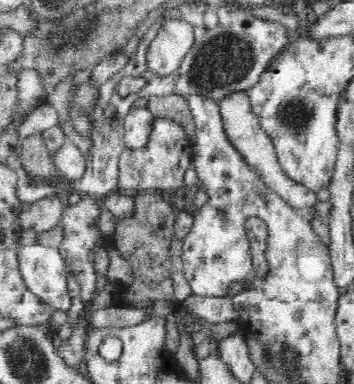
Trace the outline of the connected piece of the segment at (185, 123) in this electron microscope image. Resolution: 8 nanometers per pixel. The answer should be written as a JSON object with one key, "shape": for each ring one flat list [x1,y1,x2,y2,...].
{"shape":[[179,94,150,95,147,97,147,110,155,117,177,123,183,128,192,143,197,142,197,126,190,112,187,97]]}

